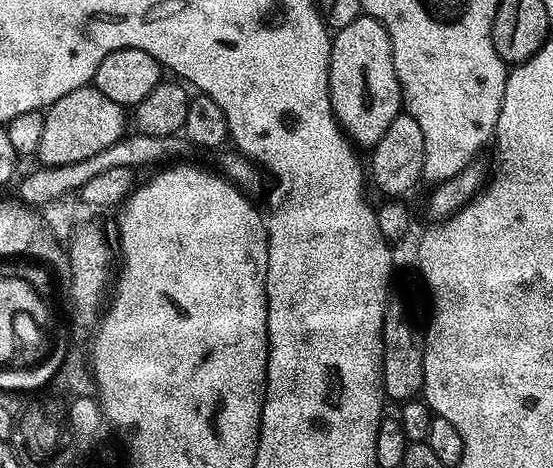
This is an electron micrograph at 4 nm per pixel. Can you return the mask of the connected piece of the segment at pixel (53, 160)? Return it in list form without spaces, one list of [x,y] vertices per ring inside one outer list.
[[[95,85],[79,87],[74,89],[74,93],[66,93],[66,97],[58,97],[58,101],[54,101],[44,111],[39,162],[49,167],[62,166],[64,163],[93,157],[94,153],[102,153],[102,149],[124,138],[124,115],[125,108],[110,101],[110,97],[106,97],[106,93],[99,91]]]

